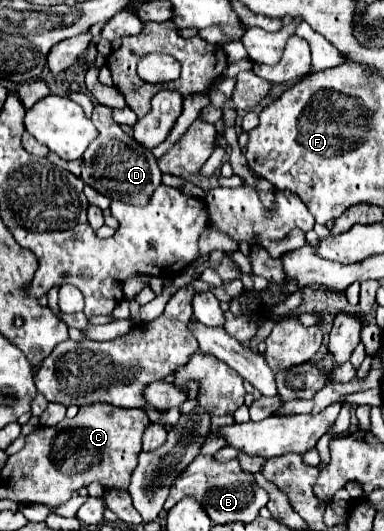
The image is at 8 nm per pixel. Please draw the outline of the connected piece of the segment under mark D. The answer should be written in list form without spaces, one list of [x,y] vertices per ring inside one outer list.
[[[96,105],[92,111],[92,121],[96,121],[96,129],[100,131],[100,135],[86,149],[86,153],[80,159],[64,161],[58,155],[48,153],[48,161],[74,173],[86,185],[92,185],[98,193],[102,193],[110,199],[126,201],[132,205],[146,205],[150,201],[152,193],[156,191],[156,187],[160,185],[160,177],[162,177],[162,171],[158,169],[154,155],[148,149],[144,149],[142,145],[134,143],[134,139],[122,131],[122,127],[112,119],[110,107]]]

